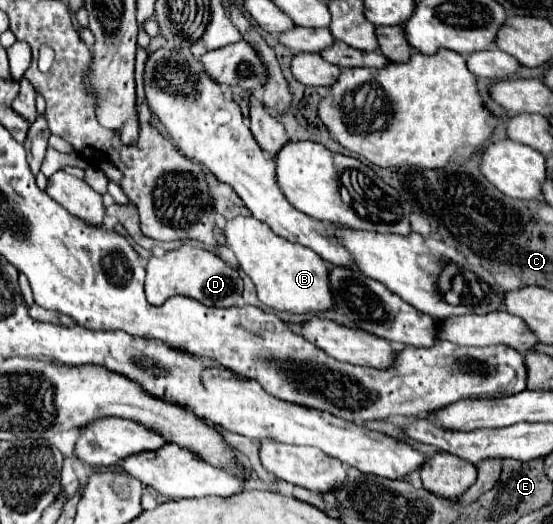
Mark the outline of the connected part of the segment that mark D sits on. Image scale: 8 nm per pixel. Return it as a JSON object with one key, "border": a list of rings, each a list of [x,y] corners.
{"border":[[[189,244],[169,250],[161,258],[149,258],[145,272],[145,296],[153,306],[161,306],[171,296],[189,296],[205,306],[229,308],[235,306],[243,292],[243,280],[237,270],[229,268],[217,254]]]}

